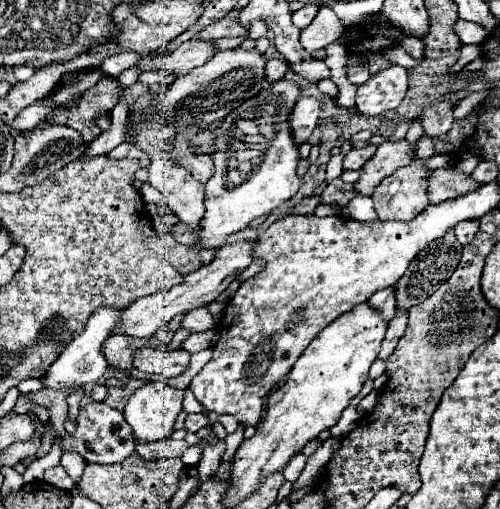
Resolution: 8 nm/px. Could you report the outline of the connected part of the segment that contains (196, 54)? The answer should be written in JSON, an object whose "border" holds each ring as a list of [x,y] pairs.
{"border":[[[192,38],[184,42],[176,52],[170,52],[166,56],[158,58],[140,58],[138,64],[142,64],[148,72],[154,70],[166,70],[166,72],[176,72],[176,74],[186,74],[202,64],[206,64],[214,54],[218,52],[214,42],[204,42],[200,38]]]}

